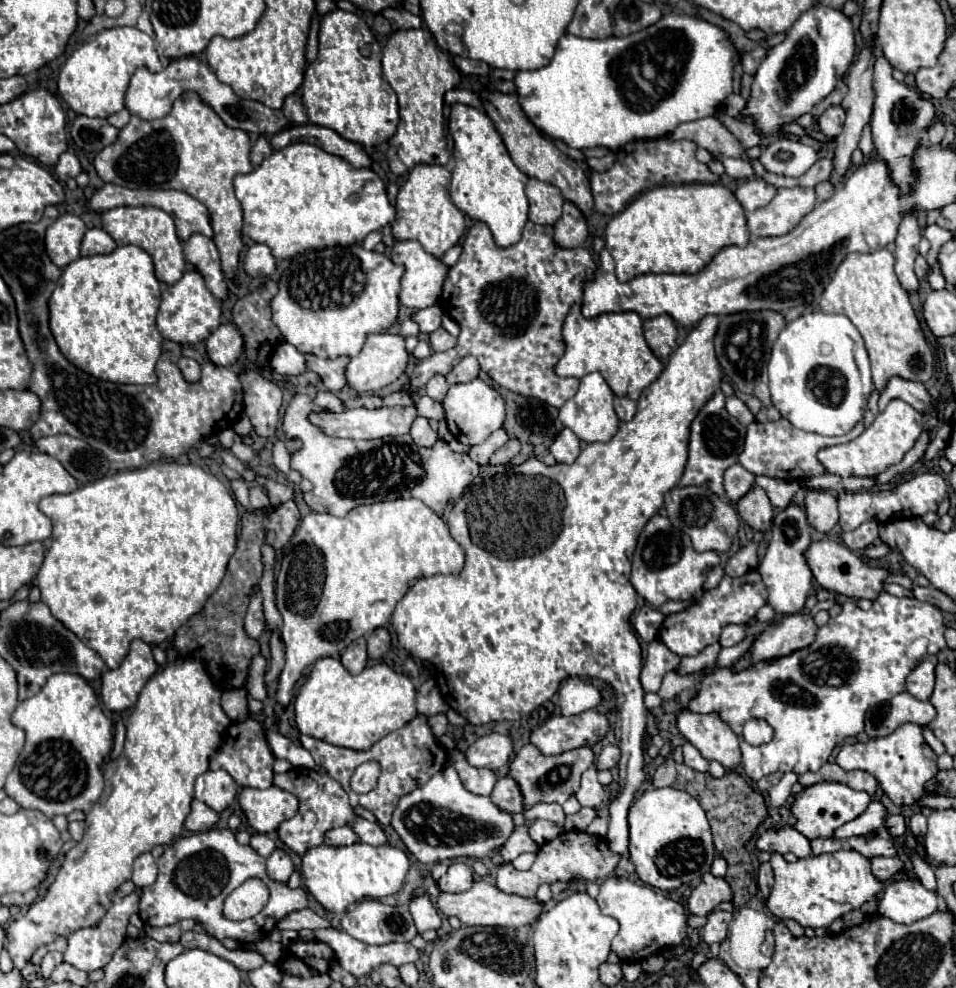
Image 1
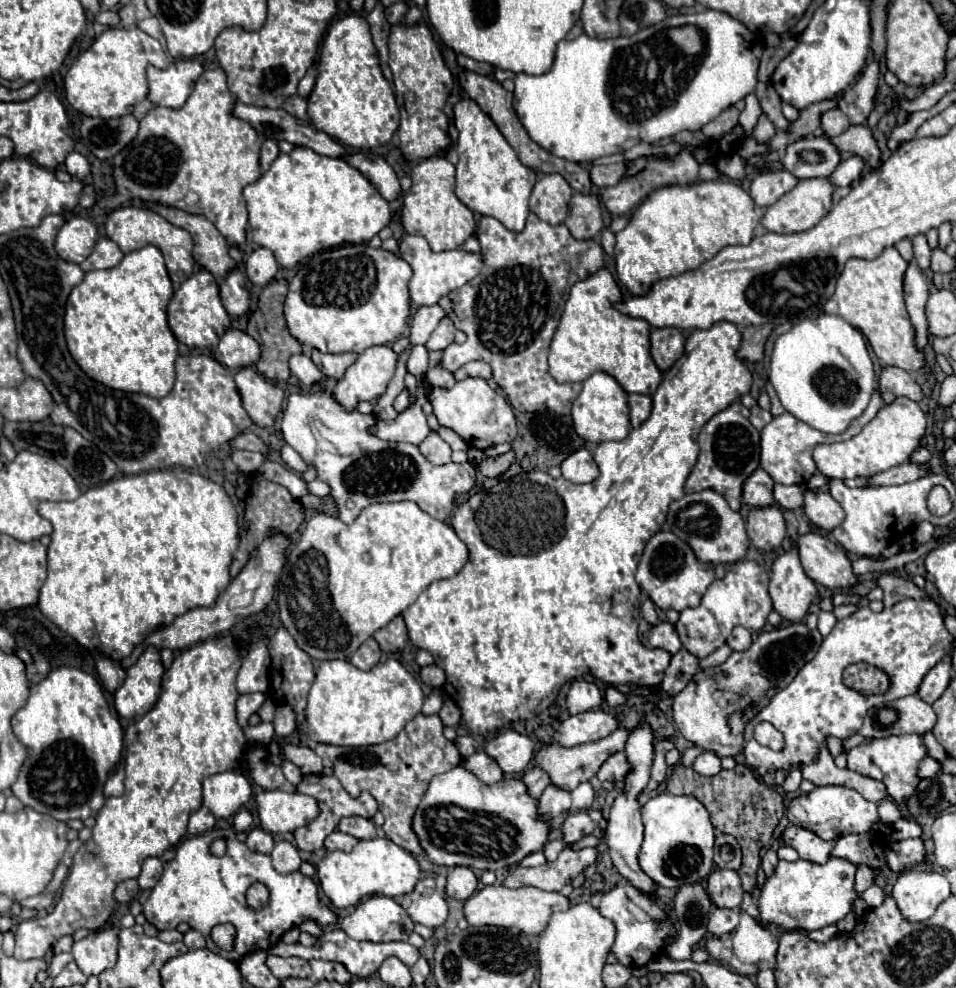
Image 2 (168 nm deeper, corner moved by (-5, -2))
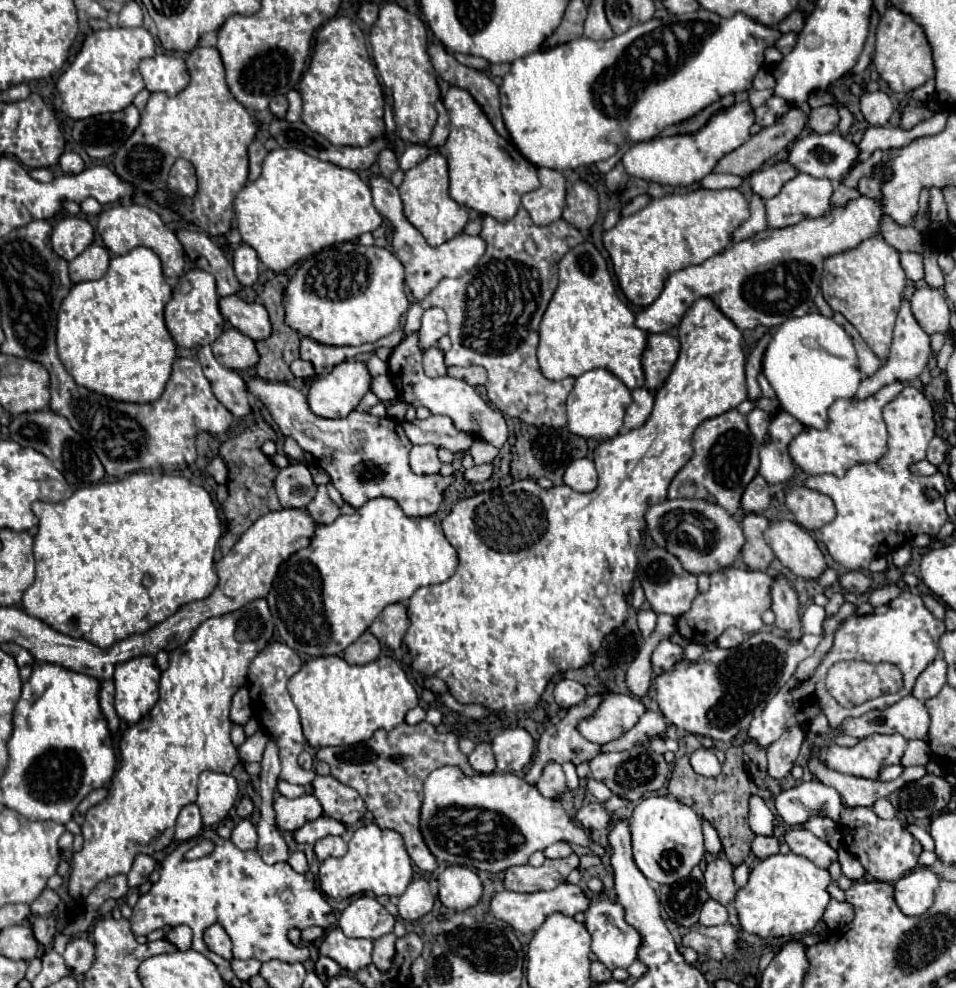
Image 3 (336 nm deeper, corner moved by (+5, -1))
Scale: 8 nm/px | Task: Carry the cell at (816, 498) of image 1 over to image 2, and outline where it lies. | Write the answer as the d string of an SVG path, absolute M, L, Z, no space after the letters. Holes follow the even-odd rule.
M806 491L804 513L816 527L832 531L844 521L844 509L832 499L828 491Z

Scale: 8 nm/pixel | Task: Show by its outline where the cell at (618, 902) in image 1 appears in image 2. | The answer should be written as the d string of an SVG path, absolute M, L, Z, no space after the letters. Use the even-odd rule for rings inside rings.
M632 885L614 887L608 893L604 893L598 911L602 917L610 919L616 927L616 939L610 951L624 967L644 967L650 959L654 959L654 955L658 955L664 949L664 941L676 935L668 915L646 895L636 891Z

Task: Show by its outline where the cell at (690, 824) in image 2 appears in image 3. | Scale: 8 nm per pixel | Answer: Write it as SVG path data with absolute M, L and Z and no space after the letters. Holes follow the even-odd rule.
M648 796L644 798L630 818L632 850L638 870L658 884L674 884L686 878L704 856L702 842L702 818L686 804L672 796Z

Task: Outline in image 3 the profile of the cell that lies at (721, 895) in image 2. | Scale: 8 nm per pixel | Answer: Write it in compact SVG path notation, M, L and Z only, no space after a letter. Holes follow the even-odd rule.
M714 858L708 862L706 872L706 892L712 900L720 904L730 904L736 896L736 884L732 880L732 864L726 858Z

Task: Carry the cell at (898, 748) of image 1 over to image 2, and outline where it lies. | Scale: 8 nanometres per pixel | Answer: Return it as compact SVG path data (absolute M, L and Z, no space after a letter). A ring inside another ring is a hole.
M918 735L884 737L884 739L872 739L870 743L862 743L854 749L850 749L848 751L848 769L856 771L864 777L872 777L872 779L882 781L888 789L888 795L896 803L902 805L904 799L908 799L908 795L912 795L912 791L918 785L916 767L920 763L920 759L924 759L924 757L926 757L926 747Z

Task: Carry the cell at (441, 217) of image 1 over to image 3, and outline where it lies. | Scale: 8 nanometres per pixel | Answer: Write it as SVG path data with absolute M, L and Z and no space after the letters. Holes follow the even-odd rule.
M440 152L430 154L418 166L406 170L404 182L398 190L408 222L426 238L428 246L440 246L442 242L448 242L464 230L468 222L468 212L464 206L456 204L448 194L448 168L446 158Z

